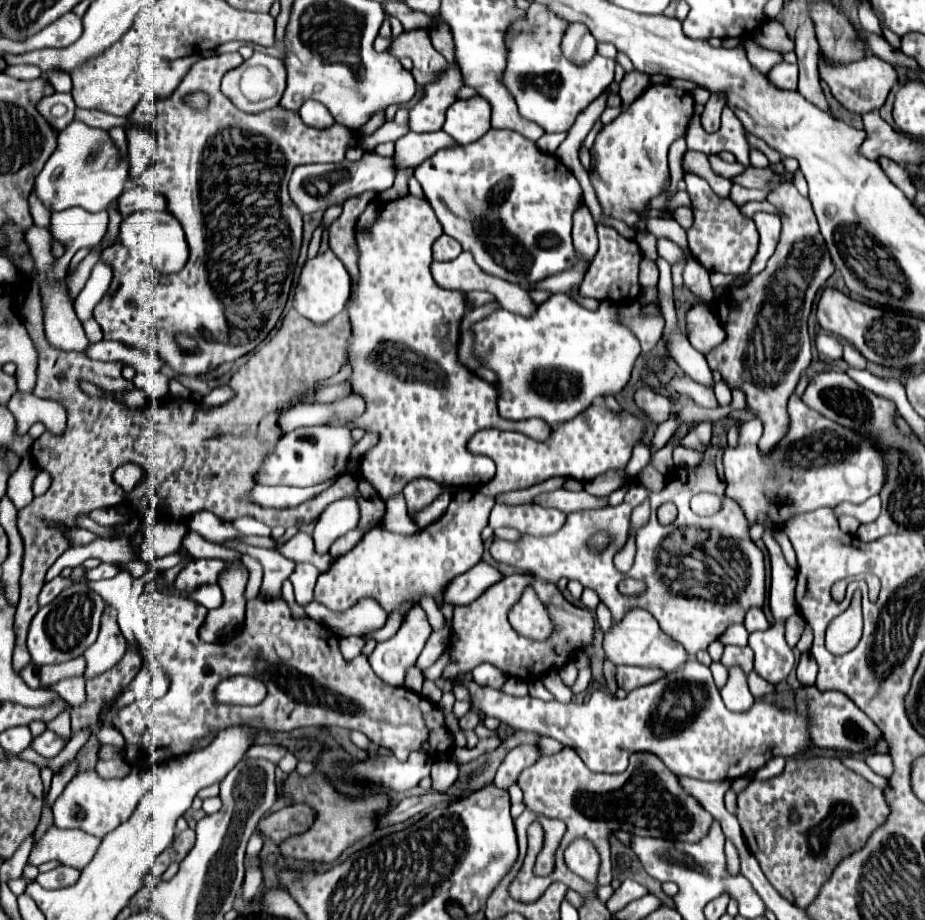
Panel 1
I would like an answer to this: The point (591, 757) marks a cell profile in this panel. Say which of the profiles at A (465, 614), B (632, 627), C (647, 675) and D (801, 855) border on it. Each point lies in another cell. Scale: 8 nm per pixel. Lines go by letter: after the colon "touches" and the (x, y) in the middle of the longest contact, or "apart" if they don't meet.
A: touches (456, 676)
B: touches (679, 666)
C: touches (648, 683)
D: touches (796, 755)

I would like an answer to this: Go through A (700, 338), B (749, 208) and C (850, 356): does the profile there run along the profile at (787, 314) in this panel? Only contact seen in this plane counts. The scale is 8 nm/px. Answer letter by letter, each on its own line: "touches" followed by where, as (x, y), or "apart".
A: touches (721, 327)
B: touches (773, 205)
C: apart

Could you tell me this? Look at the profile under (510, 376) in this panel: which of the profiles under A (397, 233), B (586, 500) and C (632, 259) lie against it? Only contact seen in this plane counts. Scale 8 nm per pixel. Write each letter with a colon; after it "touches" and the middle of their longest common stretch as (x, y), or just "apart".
A: touches (517, 419)
B: apart
C: touches (610, 300)

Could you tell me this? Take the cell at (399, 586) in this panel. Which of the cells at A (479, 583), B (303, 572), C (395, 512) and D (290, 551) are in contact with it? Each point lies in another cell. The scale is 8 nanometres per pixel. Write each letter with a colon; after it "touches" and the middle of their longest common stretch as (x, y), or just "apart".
A: touches (458, 575)
B: touches (314, 586)
C: touches (397, 532)
D: touches (329, 567)

